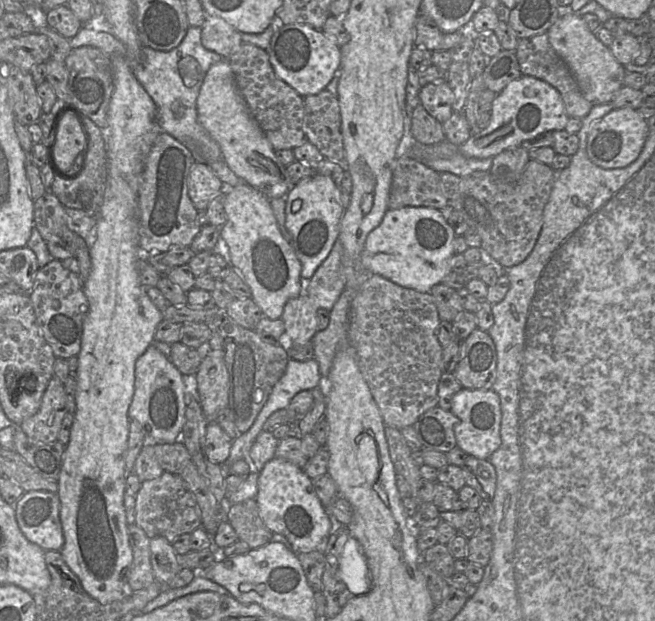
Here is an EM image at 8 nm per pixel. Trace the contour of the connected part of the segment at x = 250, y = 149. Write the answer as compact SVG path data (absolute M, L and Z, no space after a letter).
M228 59L215 63L207 71L196 101L196 108L199 123L218 143L222 157L233 173L248 185L261 191L268 199L286 198L293 184L286 172L286 168L275 156L275 150L239 92Z

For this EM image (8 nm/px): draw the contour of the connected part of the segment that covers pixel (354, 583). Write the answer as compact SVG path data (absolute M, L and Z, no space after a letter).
M350 537L344 546L338 575L354 596L364 595L371 589L367 560L355 538Z

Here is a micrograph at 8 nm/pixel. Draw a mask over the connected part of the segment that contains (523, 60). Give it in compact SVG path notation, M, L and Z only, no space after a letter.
M547 32L519 39L515 54L522 75L538 78L558 90L569 117L583 119L588 115L593 105L583 96L568 66L551 46Z

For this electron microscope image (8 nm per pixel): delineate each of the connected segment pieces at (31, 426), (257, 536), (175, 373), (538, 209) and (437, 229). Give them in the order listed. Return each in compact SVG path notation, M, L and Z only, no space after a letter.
M53 376L44 391L39 410L26 418L20 428L32 440L55 442L58 441L62 421L67 413L64 383Z
M255 499L229 505L227 522L235 530L238 541L245 542L250 549L259 548L271 542L273 533L265 527L260 518Z
M154 344L136 361L134 387L129 420L138 421L143 427L146 433L144 445L173 444L180 440L185 424L185 376Z
M532 160L526 165L521 178L511 192L498 189L487 171L475 171L462 178L460 194L449 200L450 207L460 212L468 227L473 227L481 238L485 258L498 268L510 268L523 262L533 250L543 225L544 208L549 200L557 172L550 166Z
M405 206L388 209L381 223L366 238L360 265L368 274L380 275L395 284L428 293L451 272L454 230L442 210Z

